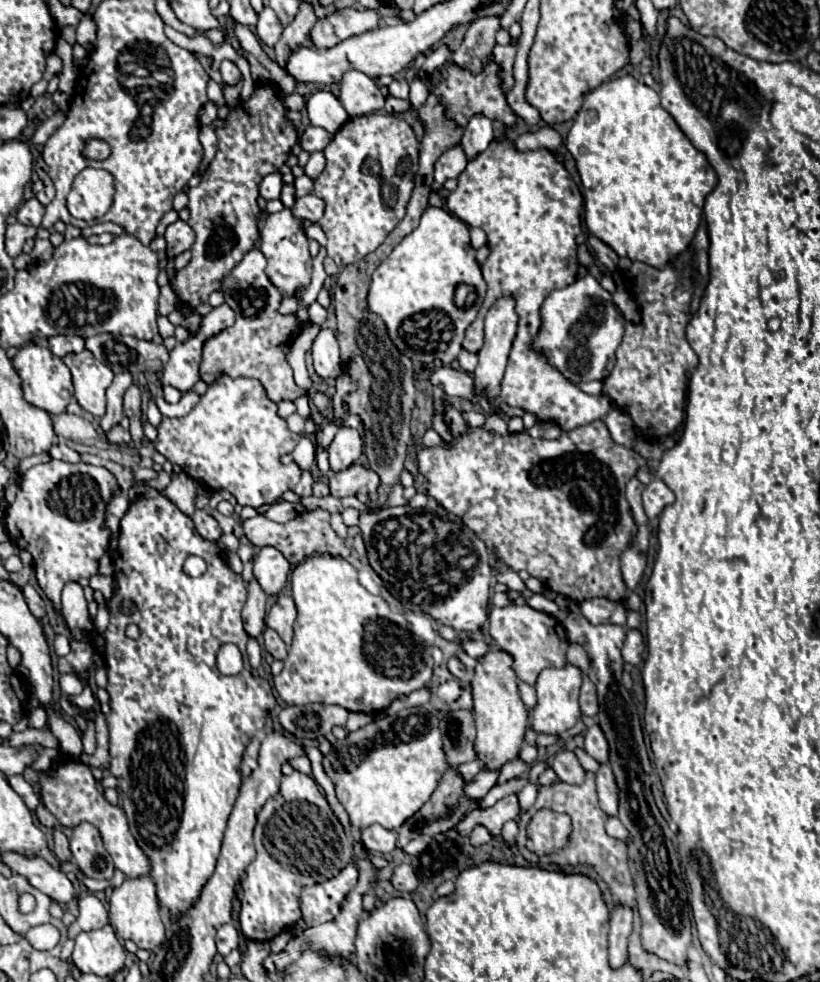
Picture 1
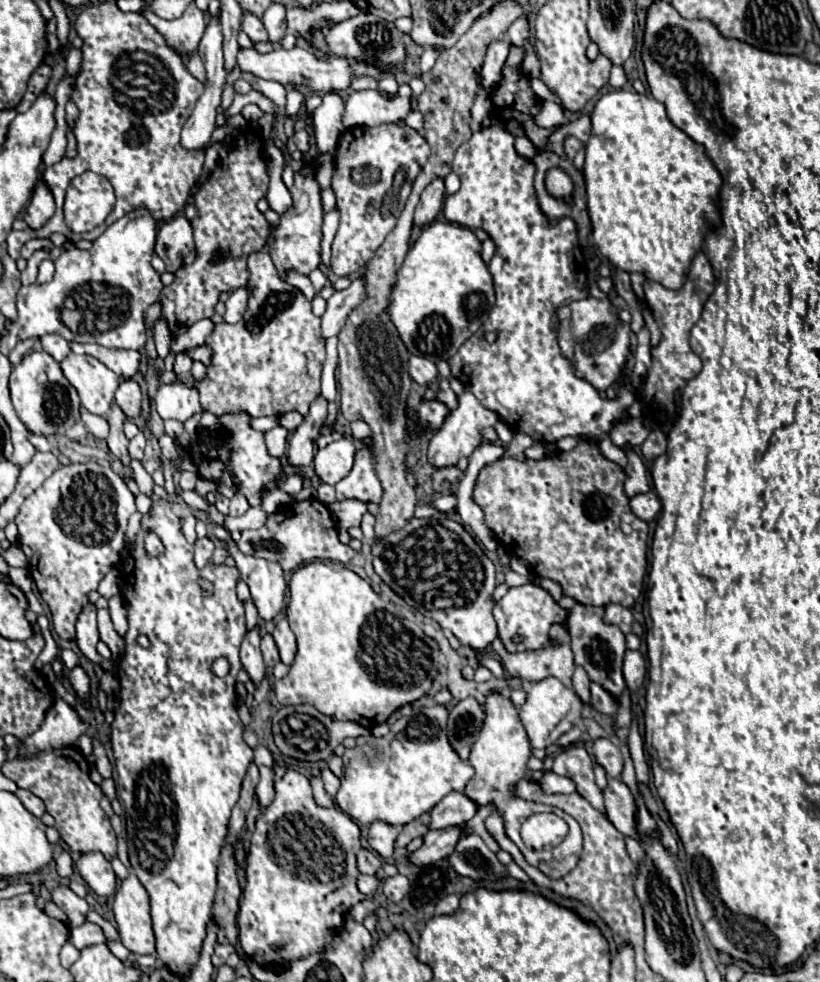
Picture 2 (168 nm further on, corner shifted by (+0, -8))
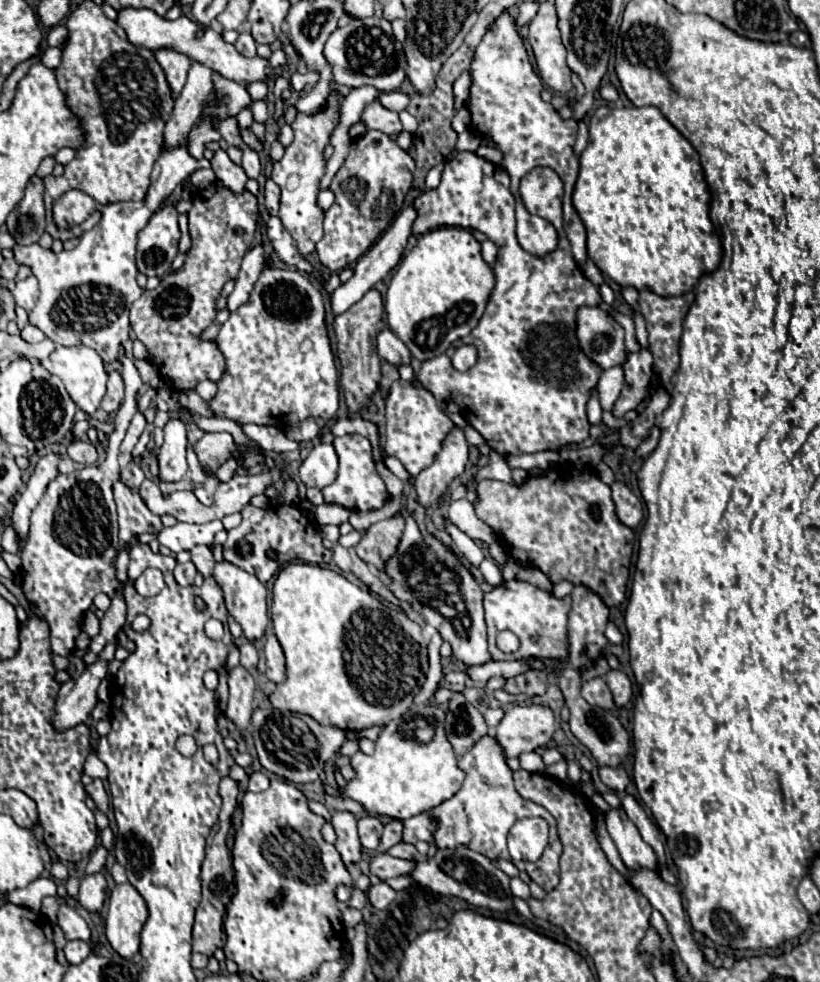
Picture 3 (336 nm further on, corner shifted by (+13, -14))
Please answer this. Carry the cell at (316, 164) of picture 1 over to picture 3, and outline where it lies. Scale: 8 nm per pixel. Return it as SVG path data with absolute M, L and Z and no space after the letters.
M323 72L319 86L311 94L307 94L305 98L299 98L299 102L295 104L297 110L301 114L307 114L307 116L313 116L317 112L323 112L327 108L327 104L329 104L329 96L331 96L329 86L331 86L331 82L333 82L331 72Z

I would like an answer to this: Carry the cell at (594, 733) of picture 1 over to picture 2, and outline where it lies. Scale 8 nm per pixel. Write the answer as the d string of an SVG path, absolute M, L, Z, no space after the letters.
M600 738L592 746L592 756L606 770L608 776L620 778L622 768L624 768L624 758L622 758L622 752L620 752L620 748L616 744L612 744L606 738Z

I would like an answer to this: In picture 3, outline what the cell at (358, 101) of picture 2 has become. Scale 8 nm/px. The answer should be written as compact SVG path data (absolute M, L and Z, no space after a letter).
M375 98L371 104L367 104L363 108L359 122L365 124L367 130L379 130L379 132L385 132L389 136L395 136L395 134L401 132L399 116L395 112L383 108L379 98Z

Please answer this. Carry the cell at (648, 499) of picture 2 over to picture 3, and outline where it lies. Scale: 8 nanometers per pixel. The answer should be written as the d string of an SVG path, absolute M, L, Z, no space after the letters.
M613 482L610 488L612 500L617 506L619 520L629 528L639 526L639 522L643 520L643 506L641 506L639 498L623 482Z

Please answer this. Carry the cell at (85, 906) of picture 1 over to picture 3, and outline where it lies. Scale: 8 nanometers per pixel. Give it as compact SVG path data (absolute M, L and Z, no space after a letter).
M69 940L63 952L65 952L65 958L71 964L79 964L79 962L83 962L89 956L91 950L89 950L89 944L83 942L83 940Z

